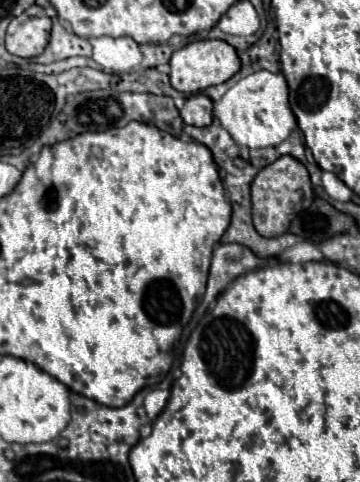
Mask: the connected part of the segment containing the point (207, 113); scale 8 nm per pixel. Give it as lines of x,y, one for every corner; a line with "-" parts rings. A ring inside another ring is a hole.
196,93
186,99
184,107
180,109
180,115
188,125
208,127
212,123
212,109
214,109
212,99
206,93

